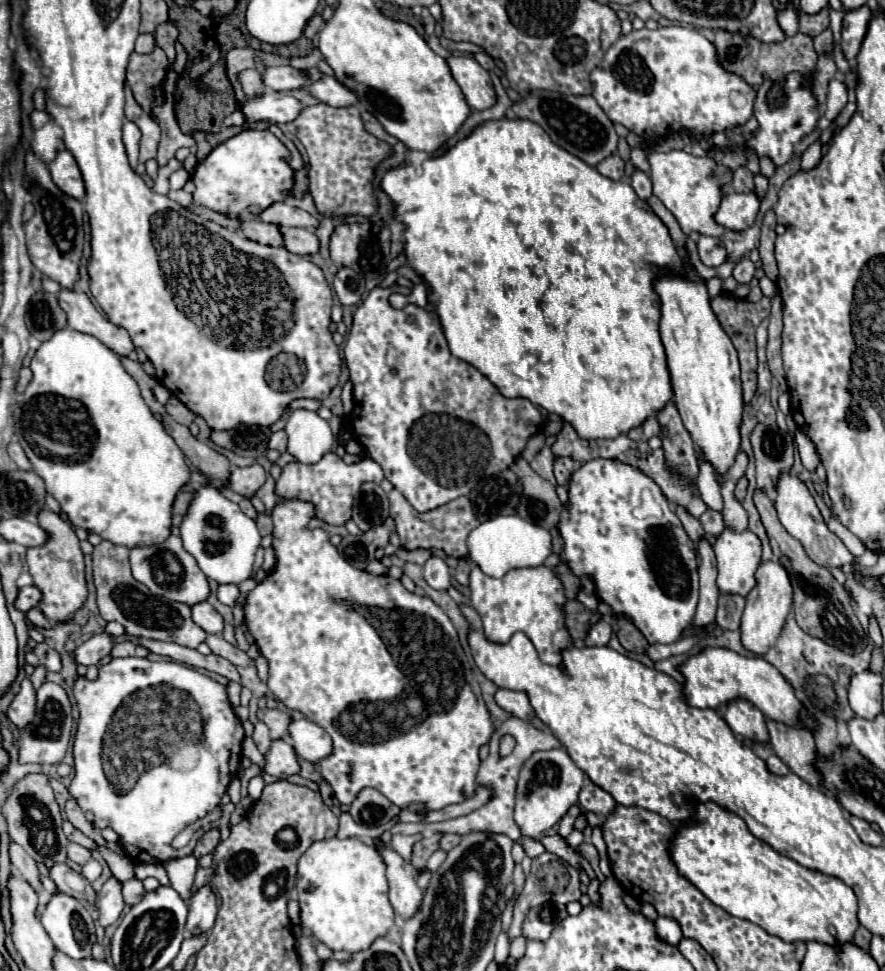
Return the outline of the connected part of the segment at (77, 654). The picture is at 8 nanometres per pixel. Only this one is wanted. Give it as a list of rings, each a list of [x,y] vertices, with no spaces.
[[[109,634],[91,636],[87,642],[83,642],[81,646],[75,648],[73,662],[75,664],[83,664],[83,666],[99,664],[101,660],[105,660],[109,656],[111,648],[113,648],[113,644],[111,644],[111,636]]]

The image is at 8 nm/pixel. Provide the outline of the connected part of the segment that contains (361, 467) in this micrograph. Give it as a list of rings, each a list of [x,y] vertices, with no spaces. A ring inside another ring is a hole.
[[[325,454],[317,464],[301,464],[291,462],[283,468],[281,478],[277,480],[275,492],[277,496],[299,498],[315,504],[315,514],[329,524],[345,524],[351,518],[351,506],[363,482],[381,482],[383,470],[371,458],[363,458],[355,464],[345,464],[337,454]]]

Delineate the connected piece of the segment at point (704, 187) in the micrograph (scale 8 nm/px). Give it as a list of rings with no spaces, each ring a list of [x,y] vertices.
[[[671,150],[671,152],[647,152],[647,160],[651,166],[651,180],[653,180],[653,194],[665,204],[665,208],[677,218],[681,230],[685,234],[701,232],[707,236],[721,236],[723,228],[715,224],[713,214],[719,208],[721,202],[721,188],[725,182],[719,178],[721,174],[709,172],[709,158],[697,158],[683,150]]]

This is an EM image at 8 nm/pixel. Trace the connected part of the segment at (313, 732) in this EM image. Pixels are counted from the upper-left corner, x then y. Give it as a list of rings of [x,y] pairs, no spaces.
[[[307,718],[291,720],[289,738],[297,756],[309,762],[319,762],[323,756],[331,754],[331,736],[327,736],[323,728],[319,728],[315,722]]]

